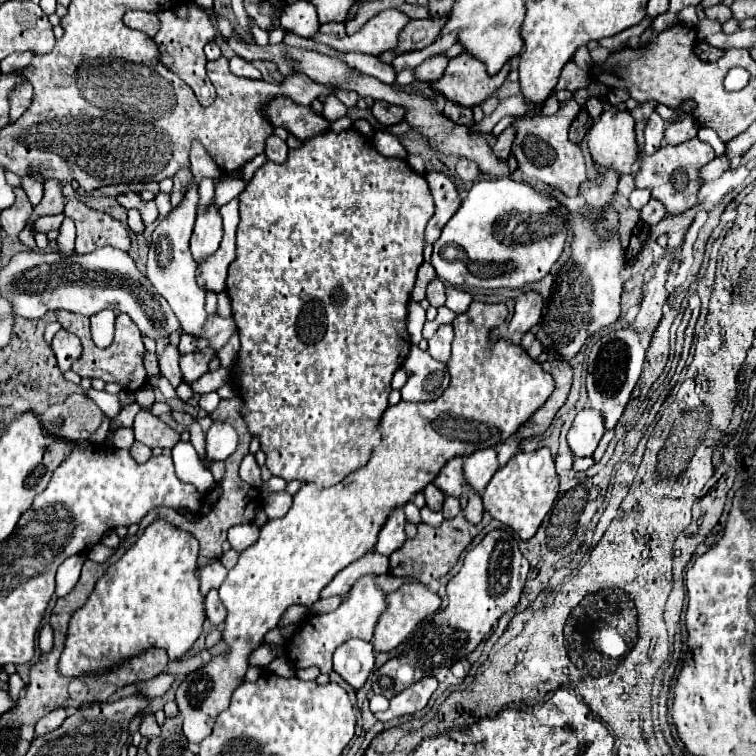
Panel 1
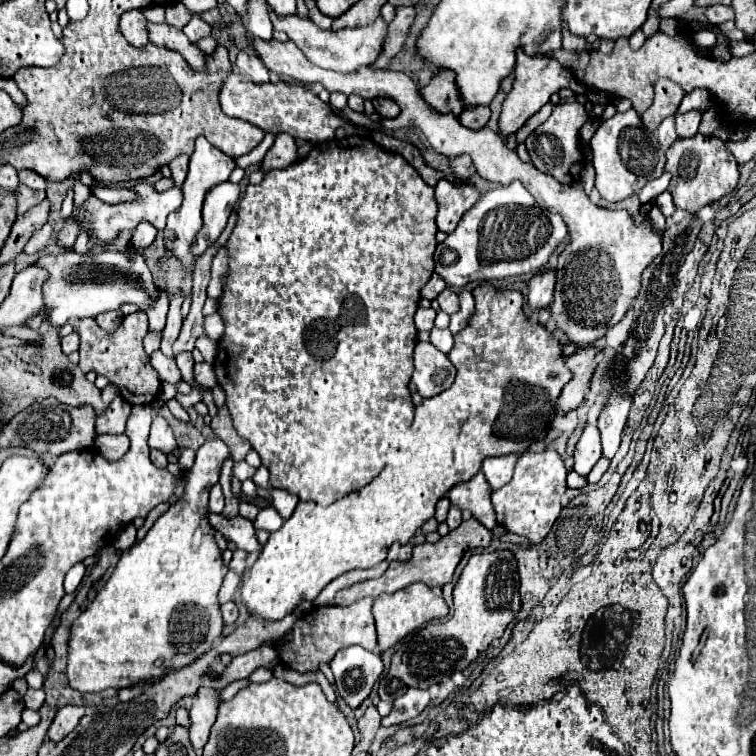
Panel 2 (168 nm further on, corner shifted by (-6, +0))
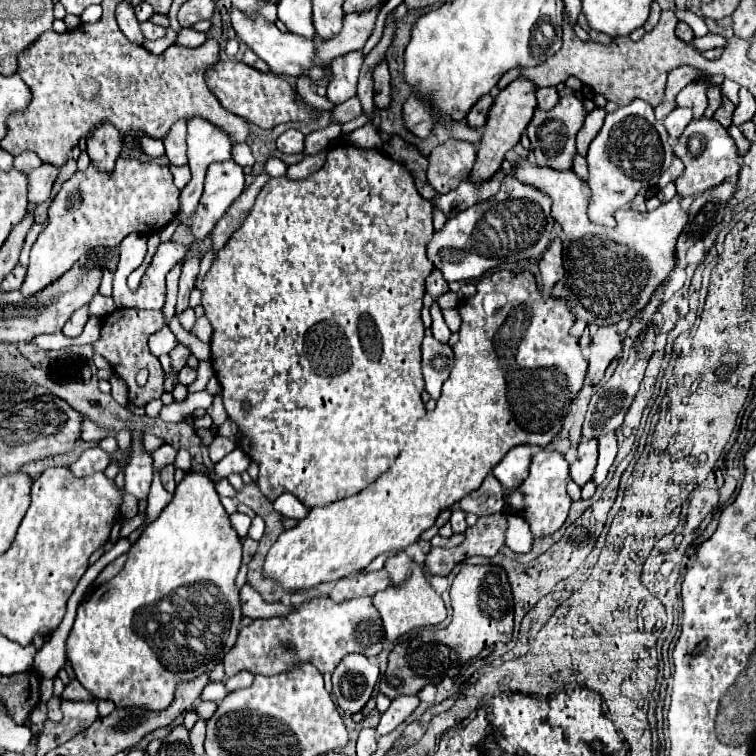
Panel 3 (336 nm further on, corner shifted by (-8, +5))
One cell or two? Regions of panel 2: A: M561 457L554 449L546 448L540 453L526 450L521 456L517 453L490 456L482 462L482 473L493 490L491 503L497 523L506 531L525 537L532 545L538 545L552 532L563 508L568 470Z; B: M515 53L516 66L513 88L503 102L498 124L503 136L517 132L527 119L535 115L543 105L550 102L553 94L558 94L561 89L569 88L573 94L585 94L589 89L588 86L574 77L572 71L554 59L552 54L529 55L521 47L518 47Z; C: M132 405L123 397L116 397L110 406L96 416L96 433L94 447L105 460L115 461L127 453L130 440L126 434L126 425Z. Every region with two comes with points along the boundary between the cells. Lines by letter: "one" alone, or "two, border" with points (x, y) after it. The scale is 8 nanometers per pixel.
A: two, border (519, 456), (515, 461), (510, 478), (493, 490)
B: one
C: two, border (125, 433), (111, 433), (98, 434)

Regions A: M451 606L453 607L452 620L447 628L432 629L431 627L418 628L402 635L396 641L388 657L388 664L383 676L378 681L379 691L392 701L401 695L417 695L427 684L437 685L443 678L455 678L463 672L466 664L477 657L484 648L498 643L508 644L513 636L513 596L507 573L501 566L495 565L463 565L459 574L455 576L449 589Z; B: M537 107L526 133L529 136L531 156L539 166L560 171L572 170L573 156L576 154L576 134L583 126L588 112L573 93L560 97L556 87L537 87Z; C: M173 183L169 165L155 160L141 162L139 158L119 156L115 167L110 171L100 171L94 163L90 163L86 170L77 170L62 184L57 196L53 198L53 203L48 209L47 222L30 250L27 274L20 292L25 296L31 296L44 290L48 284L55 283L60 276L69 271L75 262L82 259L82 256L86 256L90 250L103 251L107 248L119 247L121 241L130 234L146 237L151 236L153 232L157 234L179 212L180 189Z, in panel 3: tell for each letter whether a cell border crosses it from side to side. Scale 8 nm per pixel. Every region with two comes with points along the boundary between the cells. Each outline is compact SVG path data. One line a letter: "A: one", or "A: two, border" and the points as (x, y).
A: one
B: two, border (560, 97), (548, 109), (537, 107)
C: one

